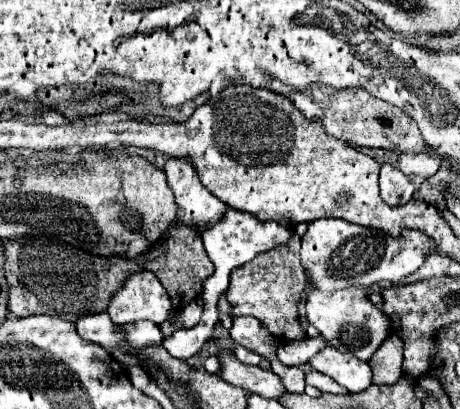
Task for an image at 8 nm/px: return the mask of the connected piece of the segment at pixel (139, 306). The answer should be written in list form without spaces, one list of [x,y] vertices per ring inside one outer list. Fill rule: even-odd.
[[[142,270],[124,280],[120,290],[112,294],[106,308],[114,324],[128,324],[136,320],[152,320],[162,324],[172,312],[172,302],[154,272]]]

